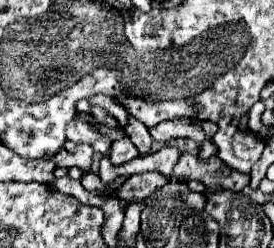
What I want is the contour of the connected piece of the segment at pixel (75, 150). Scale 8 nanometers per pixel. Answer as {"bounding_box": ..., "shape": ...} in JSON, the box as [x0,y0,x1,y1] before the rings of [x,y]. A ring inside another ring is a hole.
{"bounding_box":[51,141,93,173],"shape":[[[67,141],[63,145],[63,149],[55,155],[51,155],[51,161],[57,167],[79,167],[81,171],[89,173],[91,165],[93,165],[93,147],[91,145],[75,145],[71,141]]]}

